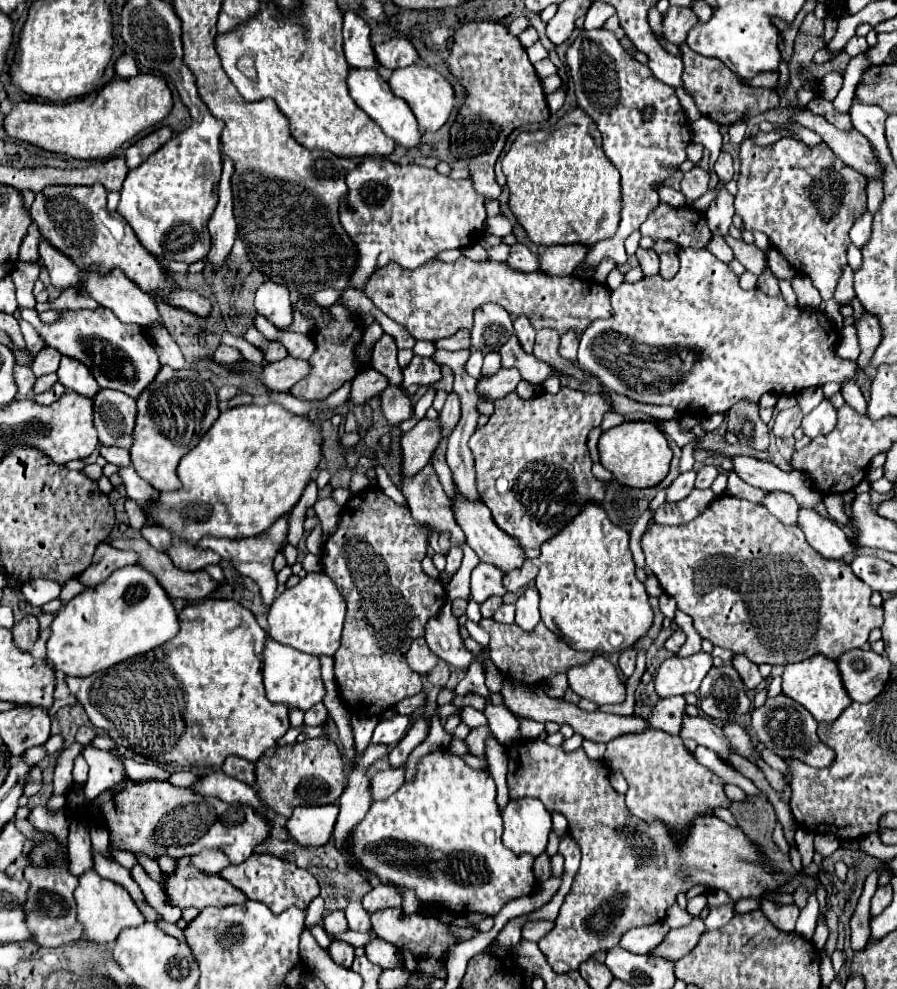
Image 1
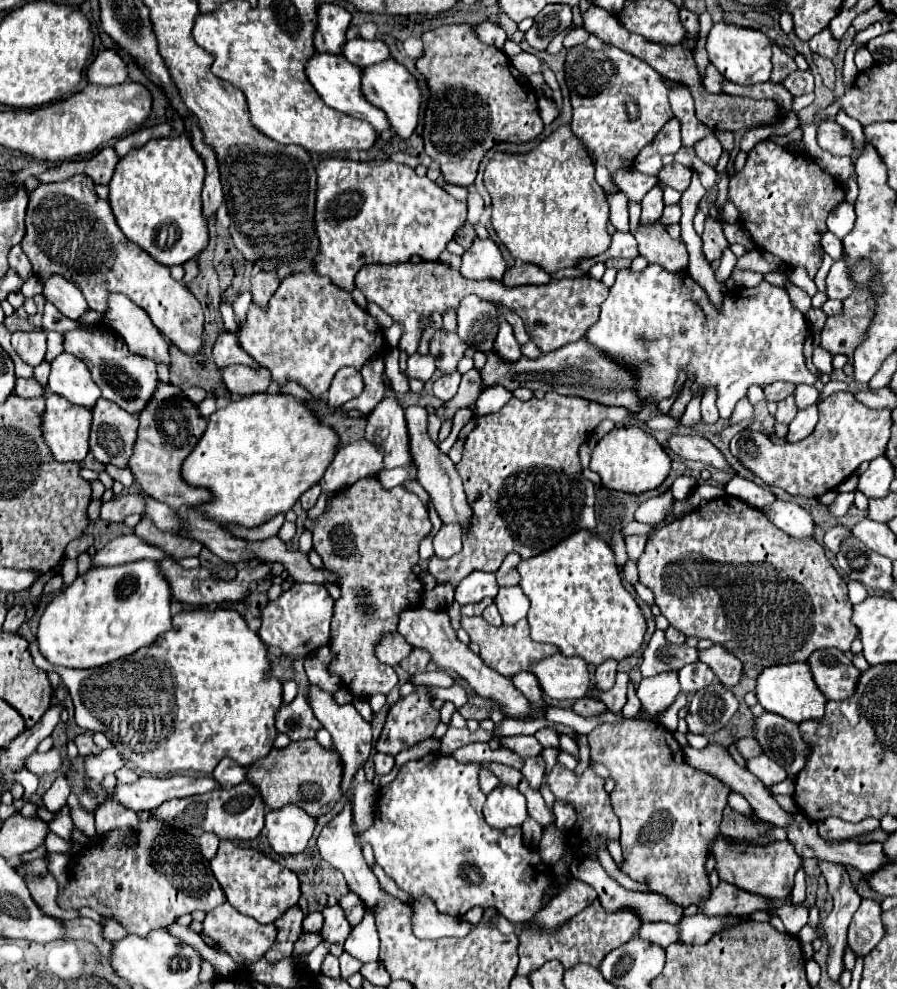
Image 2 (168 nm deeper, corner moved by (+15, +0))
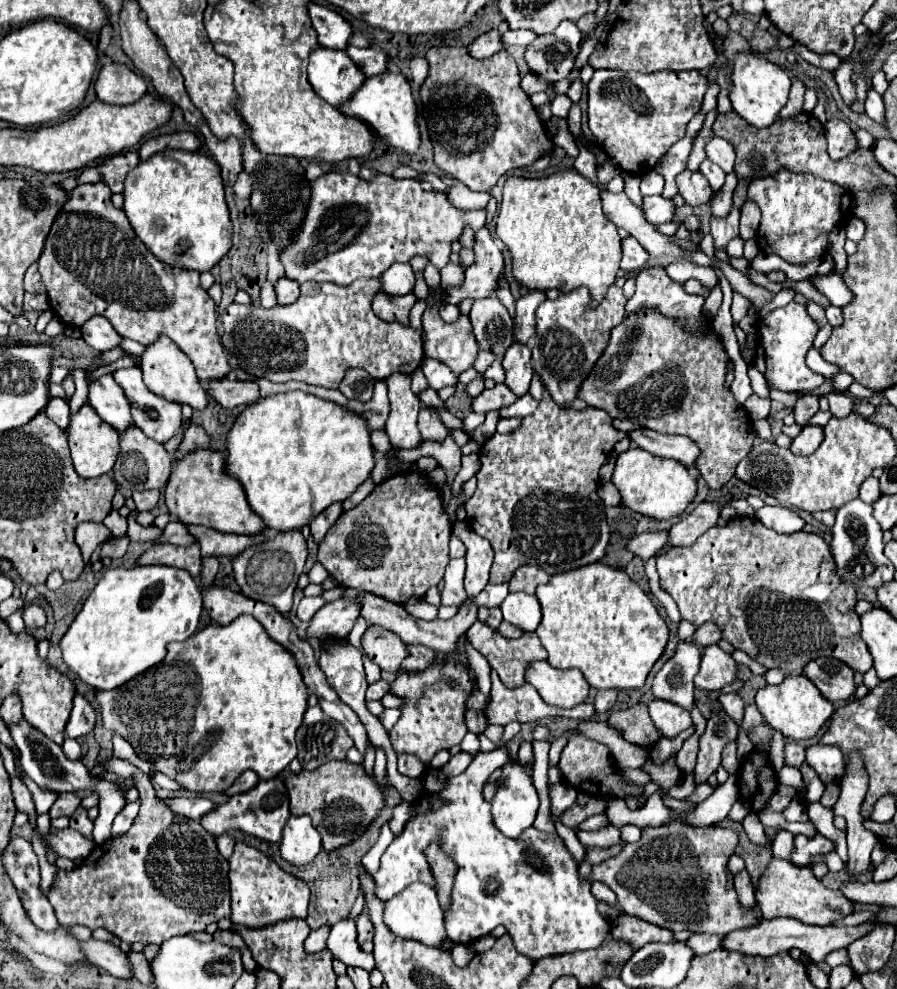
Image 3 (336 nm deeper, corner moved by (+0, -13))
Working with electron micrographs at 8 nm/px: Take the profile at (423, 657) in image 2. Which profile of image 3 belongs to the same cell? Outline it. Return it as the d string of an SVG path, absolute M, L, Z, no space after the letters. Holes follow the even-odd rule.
M408 644L406 648L408 648L408 658L404 658L402 664L402 670L406 672L420 672L436 658L436 652L428 648L420 648L420 644Z

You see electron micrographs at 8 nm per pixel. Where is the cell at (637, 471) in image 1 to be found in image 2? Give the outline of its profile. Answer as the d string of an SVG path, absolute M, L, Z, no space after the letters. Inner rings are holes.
M615 427L597 441L589 469L599 473L601 483L607 489L639 495L643 491L659 487L665 481L671 469L671 459L649 431L641 427Z

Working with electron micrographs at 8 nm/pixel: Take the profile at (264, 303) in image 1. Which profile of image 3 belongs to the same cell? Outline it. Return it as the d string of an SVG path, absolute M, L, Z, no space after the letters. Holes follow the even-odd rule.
M280 278L276 282L276 294L278 294L278 304L294 304L294 300L298 298L300 290L298 284L286 278Z

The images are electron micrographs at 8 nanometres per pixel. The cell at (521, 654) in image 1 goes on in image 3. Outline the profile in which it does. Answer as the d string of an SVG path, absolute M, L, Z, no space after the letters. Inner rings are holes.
M474 622L468 632L466 632L466 638L468 642L480 652L486 656L486 660L490 662L490 666L498 672L502 684L506 688L518 688L520 684L526 684L524 680L524 672L526 672L526 666L530 660L546 660L546 650L544 646L538 642L538 636L536 632L524 632L524 636L520 636L518 640L508 640L504 636L500 636L498 630L494 628L488 628L486 624L480 624L480 622Z

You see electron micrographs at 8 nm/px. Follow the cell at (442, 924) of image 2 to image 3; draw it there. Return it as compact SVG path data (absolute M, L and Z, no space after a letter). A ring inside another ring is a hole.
M424 882L410 884L402 892L398 892L392 900L386 902L384 924L388 926L388 930L392 930L392 934L396 934L400 938L414 938L430 948L438 948L446 936L444 922L442 922L442 908L438 904L436 892Z

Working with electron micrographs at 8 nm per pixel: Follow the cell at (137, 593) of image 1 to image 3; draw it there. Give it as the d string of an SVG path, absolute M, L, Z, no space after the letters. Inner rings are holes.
M134 566L134 568L108 568L100 582L90 592L84 608L74 618L72 626L60 640L64 662L86 684L96 690L114 690L130 678L142 674L166 656L168 642L184 642L190 638L200 622L202 590L188 572L172 566Z

